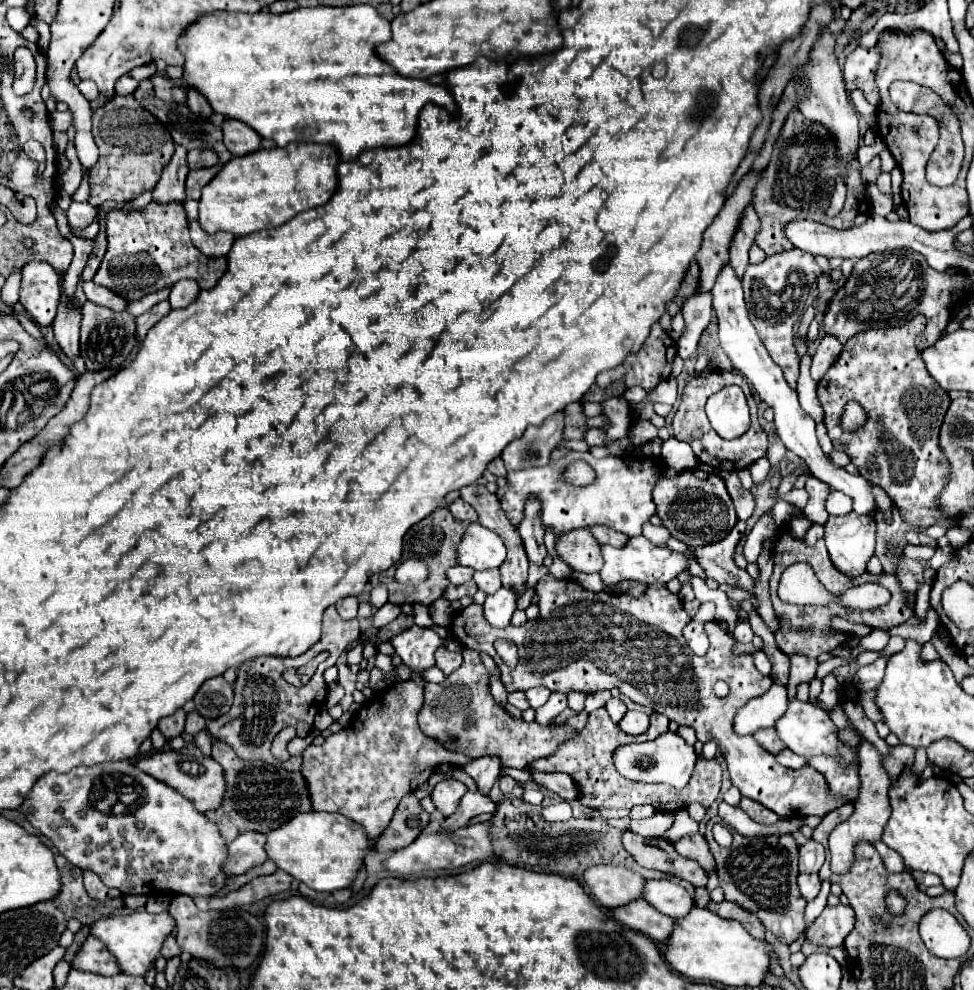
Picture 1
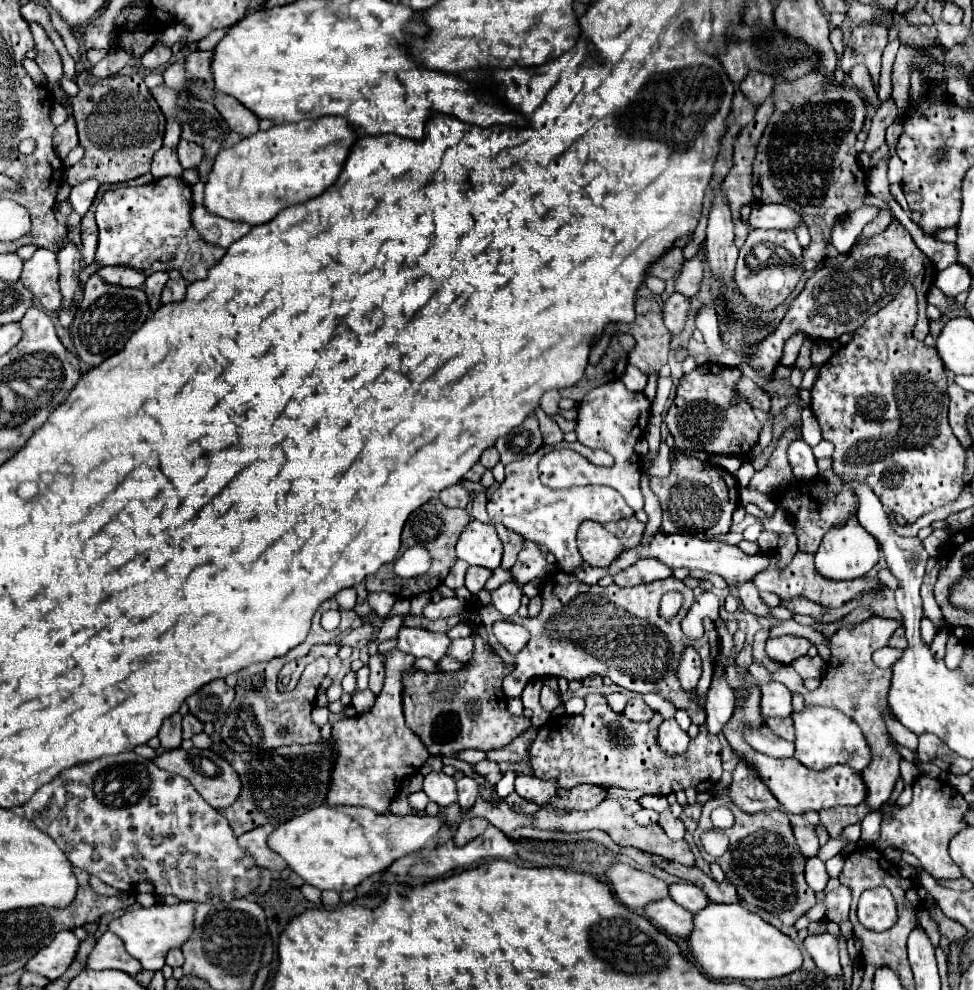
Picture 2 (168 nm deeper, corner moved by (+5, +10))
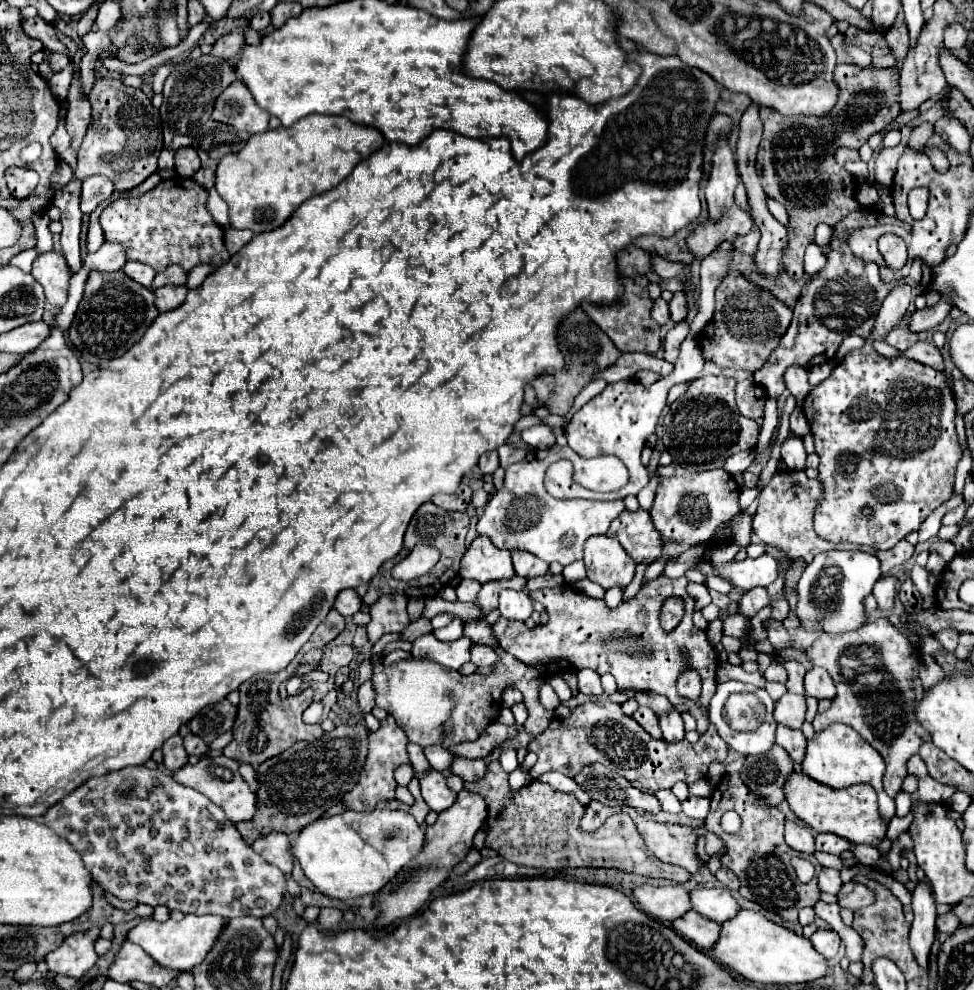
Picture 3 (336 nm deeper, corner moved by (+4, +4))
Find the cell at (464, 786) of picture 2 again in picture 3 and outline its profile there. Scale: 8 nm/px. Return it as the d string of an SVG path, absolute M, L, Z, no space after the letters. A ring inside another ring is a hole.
M462 790L458 792L458 800L444 812L440 812L436 824L426 826L426 842L420 854L410 860L396 876L388 882L388 886L376 894L376 904L380 906L380 914L376 926L386 926L396 918L408 918L416 914L424 902L430 898L430 892L440 886L452 872L452 868L464 858L464 854L472 848L472 838L476 830L486 820L486 802L480 794Z

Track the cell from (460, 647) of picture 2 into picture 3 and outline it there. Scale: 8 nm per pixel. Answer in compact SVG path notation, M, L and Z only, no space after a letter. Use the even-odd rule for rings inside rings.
M474 644L470 648L470 662L476 666L492 666L496 660L498 660L498 656L494 654L494 650L490 646Z

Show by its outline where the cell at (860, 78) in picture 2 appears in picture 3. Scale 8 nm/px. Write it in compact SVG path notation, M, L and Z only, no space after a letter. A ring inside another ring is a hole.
M847 45L846 51L854 59L855 64L858 66L867 67L872 62L870 53L867 53L858 46Z

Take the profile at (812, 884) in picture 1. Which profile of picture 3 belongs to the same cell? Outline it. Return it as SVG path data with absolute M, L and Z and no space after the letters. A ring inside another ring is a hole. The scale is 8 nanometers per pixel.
M822 868L822 872L818 874L818 888L820 892L828 892L828 894L838 894L842 882L840 882L840 874L834 868Z

